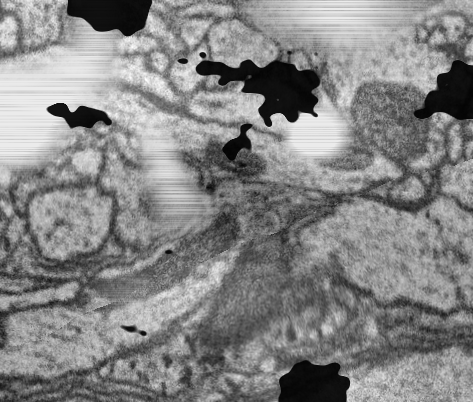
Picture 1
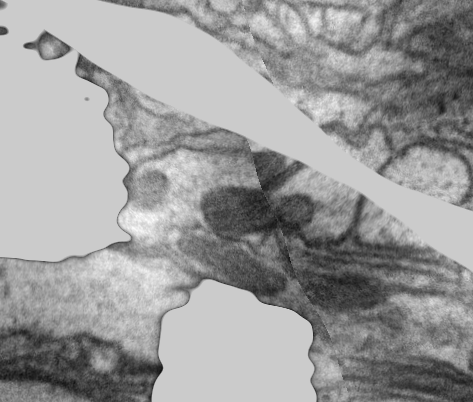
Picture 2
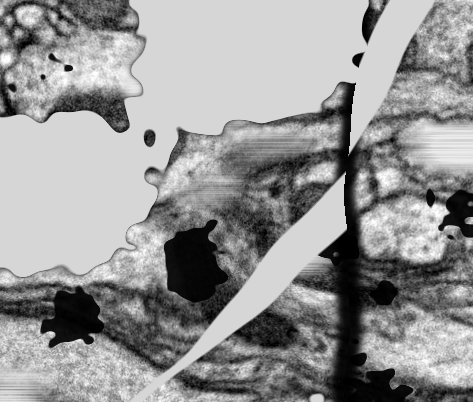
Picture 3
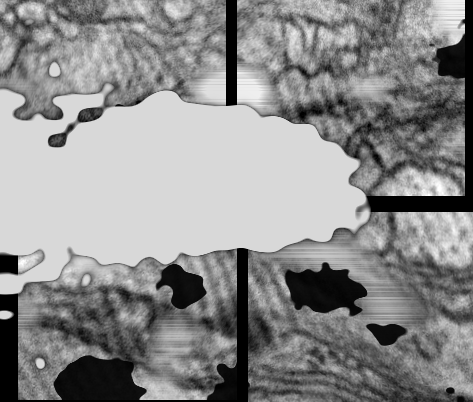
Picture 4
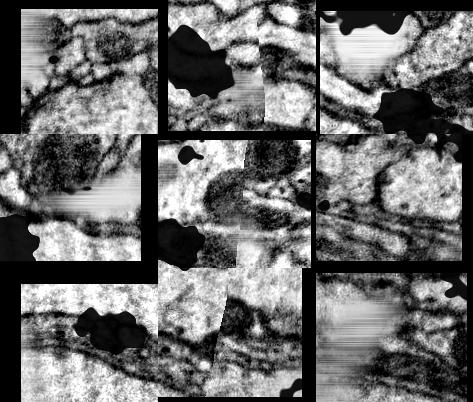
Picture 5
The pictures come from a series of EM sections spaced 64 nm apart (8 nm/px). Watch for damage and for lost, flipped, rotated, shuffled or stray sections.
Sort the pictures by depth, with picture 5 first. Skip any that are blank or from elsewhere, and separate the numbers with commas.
5, 2, 4, 3, 1

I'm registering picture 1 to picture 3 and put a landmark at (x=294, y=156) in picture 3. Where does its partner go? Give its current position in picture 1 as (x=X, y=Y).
(x=202, y=156)

